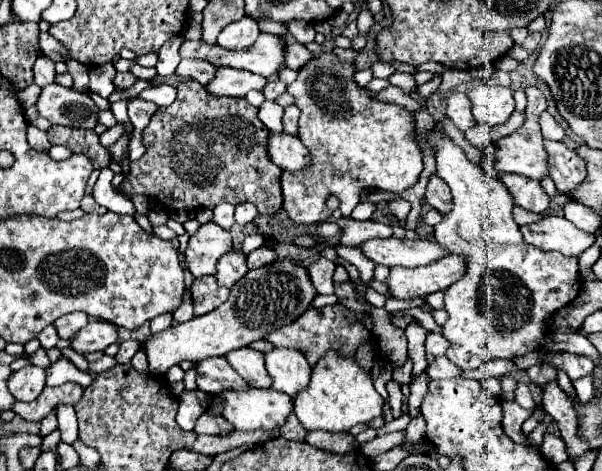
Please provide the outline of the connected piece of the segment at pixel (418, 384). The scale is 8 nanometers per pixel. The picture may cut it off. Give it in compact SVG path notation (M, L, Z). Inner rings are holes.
M426 370L418 376L412 378L410 382L410 398L408 398L408 406L410 406L410 416L414 418L420 412L420 402L424 400L424 394L428 390L428 374Z

